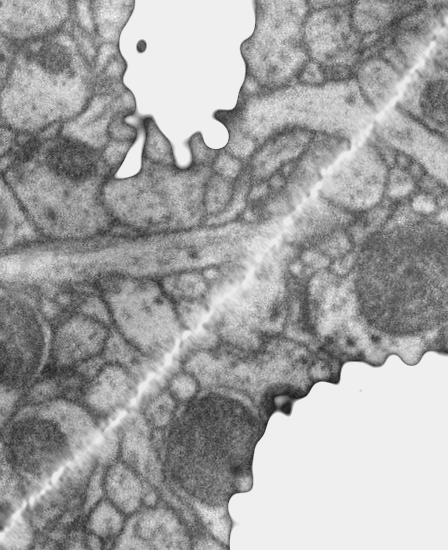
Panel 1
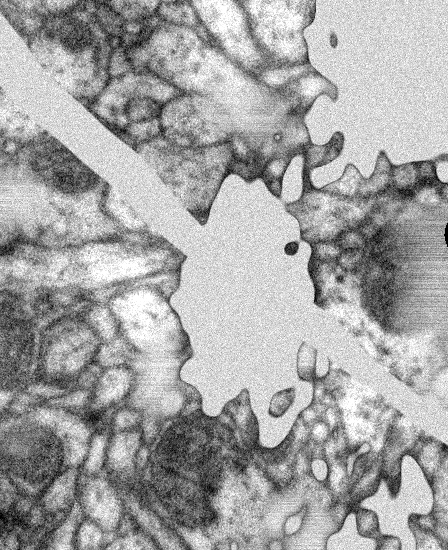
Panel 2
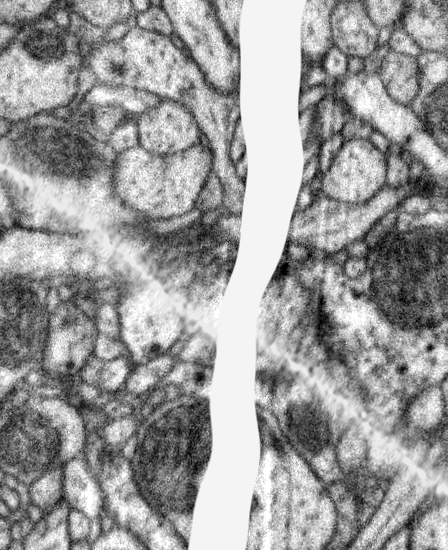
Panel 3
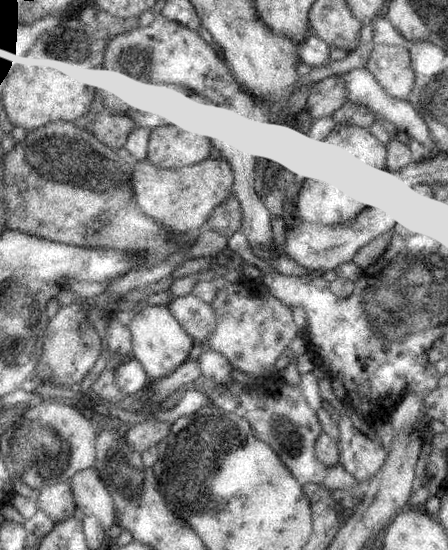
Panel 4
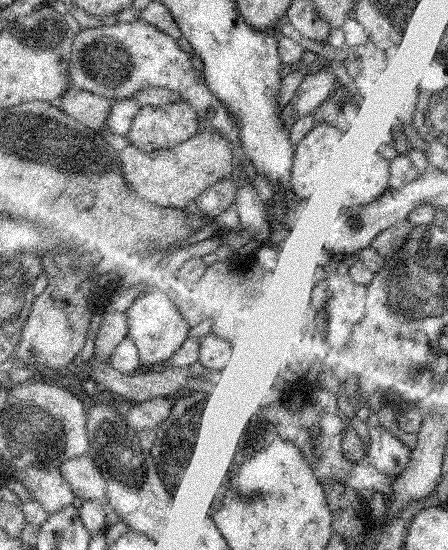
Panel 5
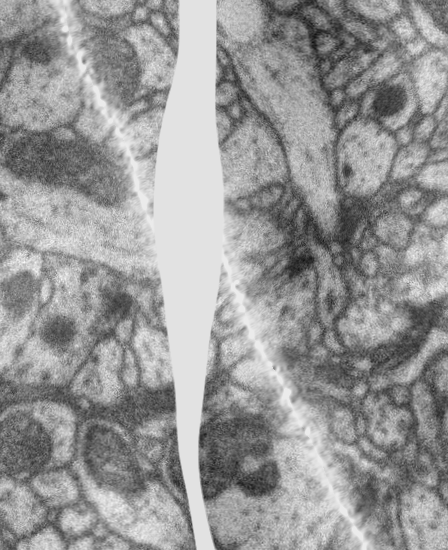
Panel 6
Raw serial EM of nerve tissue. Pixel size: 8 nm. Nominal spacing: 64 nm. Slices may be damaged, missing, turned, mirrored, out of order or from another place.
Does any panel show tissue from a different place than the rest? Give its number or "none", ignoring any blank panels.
none

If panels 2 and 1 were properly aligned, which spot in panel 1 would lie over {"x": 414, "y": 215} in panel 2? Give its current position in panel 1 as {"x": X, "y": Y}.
{"x": 409, "y": 222}

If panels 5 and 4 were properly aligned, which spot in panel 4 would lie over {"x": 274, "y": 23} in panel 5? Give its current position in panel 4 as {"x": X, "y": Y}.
{"x": 296, "y": 22}

